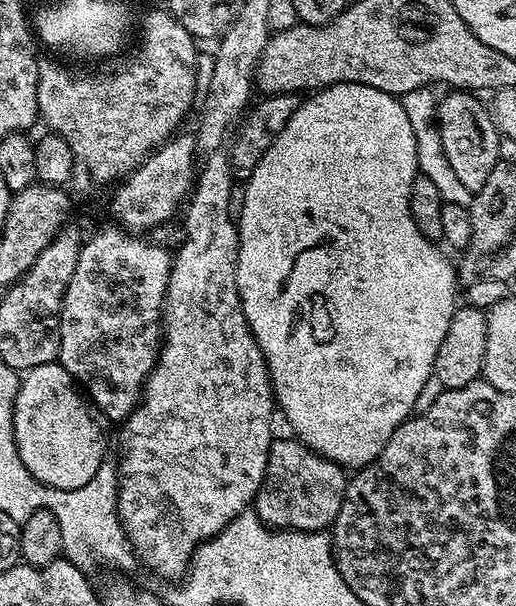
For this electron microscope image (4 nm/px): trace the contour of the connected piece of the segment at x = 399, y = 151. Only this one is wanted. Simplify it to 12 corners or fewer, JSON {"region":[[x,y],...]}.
{"region":[[399,99],[299,101],[236,284],[293,437],[415,413],[460,279]]}

